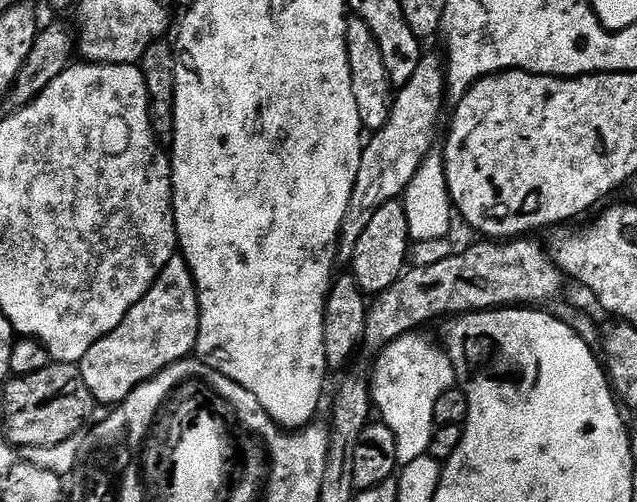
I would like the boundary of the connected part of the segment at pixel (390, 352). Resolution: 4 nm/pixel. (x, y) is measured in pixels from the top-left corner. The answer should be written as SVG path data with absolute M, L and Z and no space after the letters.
M419 332L405 333L375 354L376 366L370 376L372 404L398 443L398 462L401 466L414 463L414 459L429 456L432 436L436 433L436 408L444 392L457 384L456 369L447 352L432 341L419 337Z

